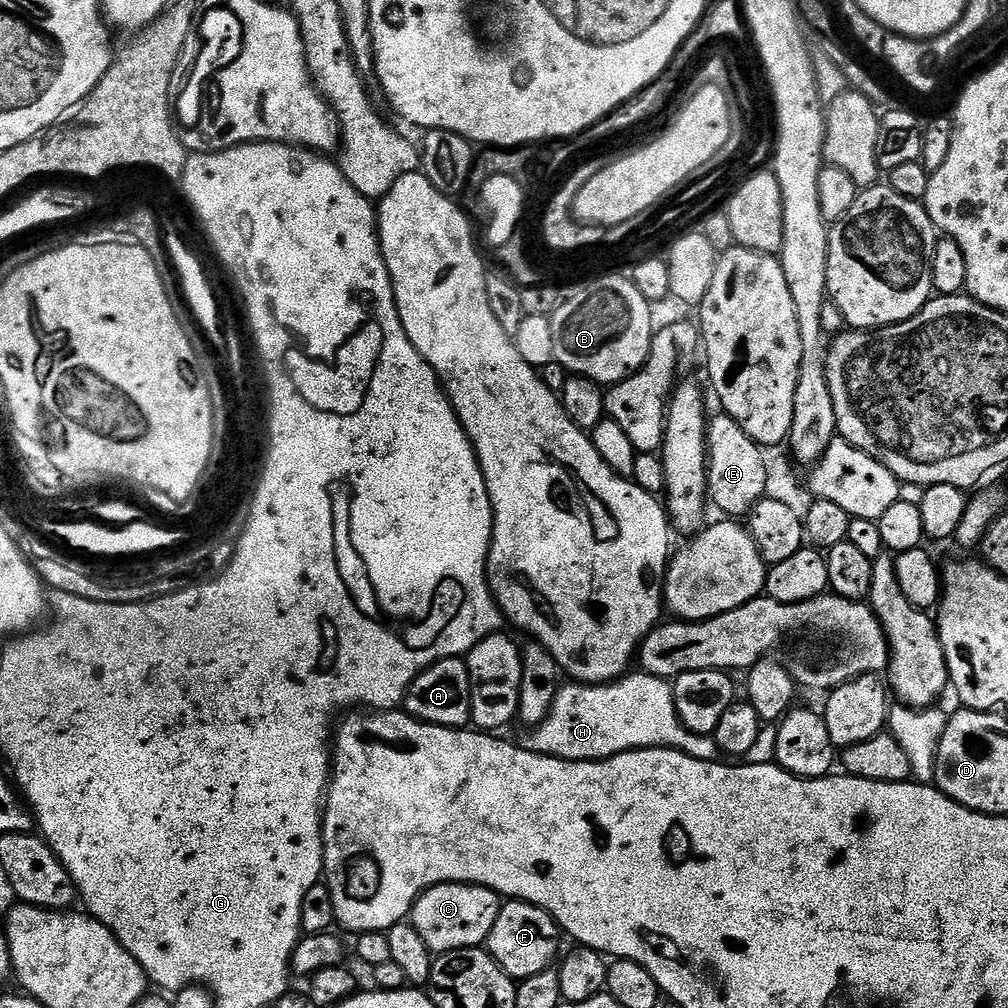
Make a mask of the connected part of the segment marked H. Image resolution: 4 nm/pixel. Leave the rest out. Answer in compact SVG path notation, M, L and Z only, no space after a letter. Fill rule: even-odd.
M643 670L629 671L603 684L565 683L556 693L546 718L529 732L532 733L522 740L522 746L527 752L556 756L560 760L609 760L611 756L633 752L636 748L673 748L699 760L716 760L721 755L720 748L712 736L694 734L686 730L676 713L672 684Z

